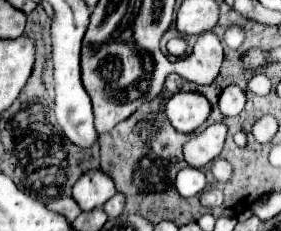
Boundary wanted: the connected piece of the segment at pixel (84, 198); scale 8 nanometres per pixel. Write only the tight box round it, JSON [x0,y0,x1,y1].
[73,170,115,212]

